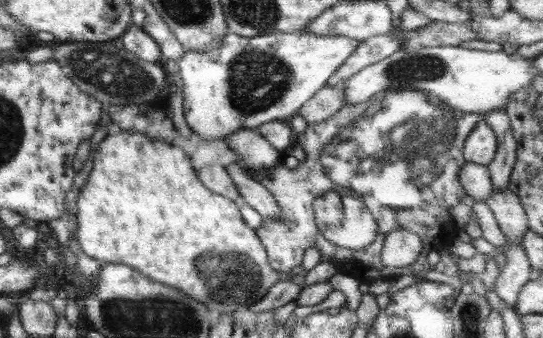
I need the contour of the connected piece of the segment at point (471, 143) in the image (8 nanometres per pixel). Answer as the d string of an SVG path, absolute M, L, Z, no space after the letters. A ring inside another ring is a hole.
M481 116L477 125L467 135L462 152L466 162L489 165L495 157L497 147L496 134Z

